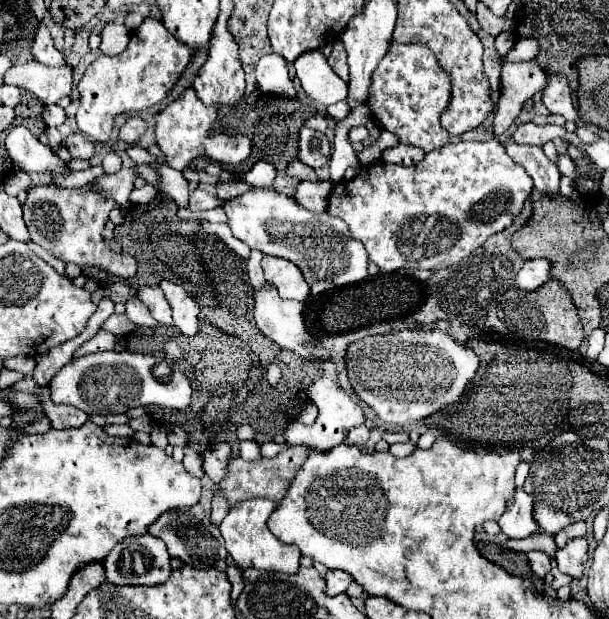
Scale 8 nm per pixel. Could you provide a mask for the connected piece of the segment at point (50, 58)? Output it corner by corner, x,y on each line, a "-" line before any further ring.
38,24
38,28
36,28
32,54
34,59
42,64
54,64
54,66
64,64
62,62
62,54
54,48
52,38
50,38
50,30
44,24

